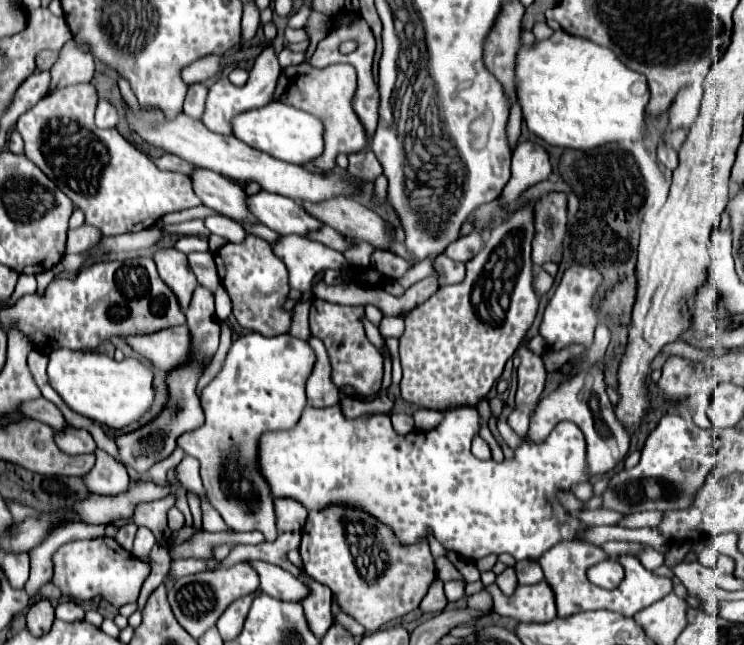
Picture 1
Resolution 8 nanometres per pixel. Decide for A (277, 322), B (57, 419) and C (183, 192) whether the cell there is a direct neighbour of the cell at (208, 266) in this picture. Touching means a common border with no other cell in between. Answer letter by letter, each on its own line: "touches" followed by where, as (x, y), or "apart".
A: touches (216, 269)
B: apart
C: apart

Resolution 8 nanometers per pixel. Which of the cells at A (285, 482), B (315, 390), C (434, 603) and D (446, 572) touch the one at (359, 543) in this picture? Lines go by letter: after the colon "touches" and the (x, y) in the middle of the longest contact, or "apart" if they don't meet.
A: touches (374, 516)
B: apart
C: touches (426, 592)
D: touches (435, 568)

